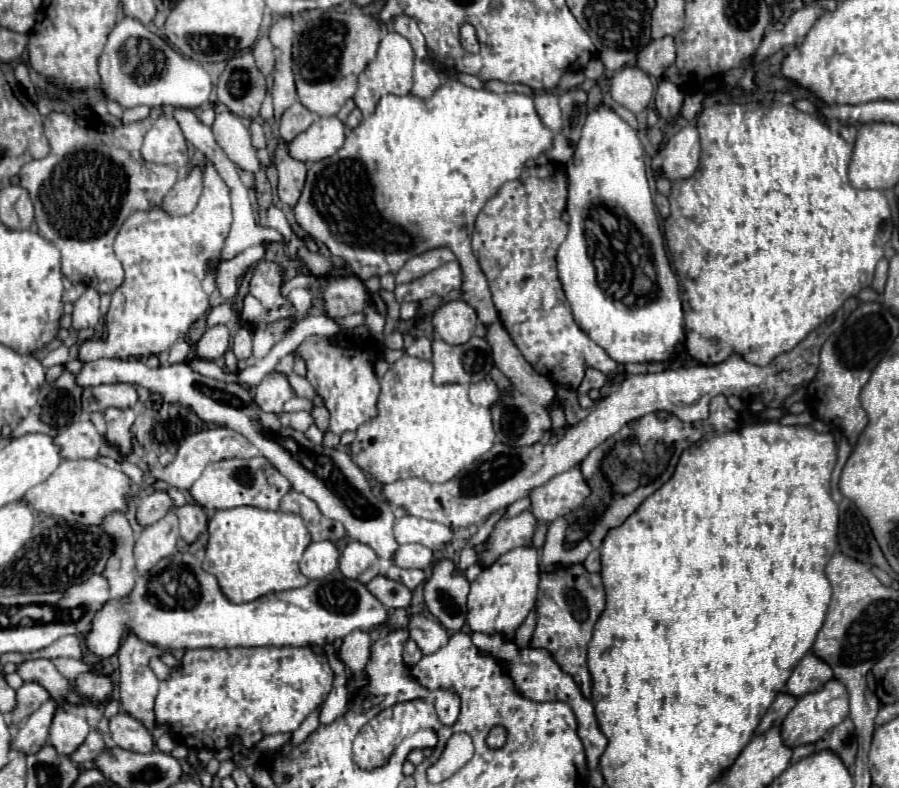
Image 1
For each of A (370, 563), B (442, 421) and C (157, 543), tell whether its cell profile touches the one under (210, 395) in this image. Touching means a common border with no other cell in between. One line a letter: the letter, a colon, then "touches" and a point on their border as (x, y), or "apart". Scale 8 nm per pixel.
A: touches (369, 547)
B: touches (358, 465)
C: apart

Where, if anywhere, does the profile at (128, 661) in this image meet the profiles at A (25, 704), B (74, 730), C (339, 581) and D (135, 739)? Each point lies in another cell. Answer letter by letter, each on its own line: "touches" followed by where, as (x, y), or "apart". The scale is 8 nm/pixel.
A: apart
B: apart
C: touches (141, 641)
D: touches (136, 719)

